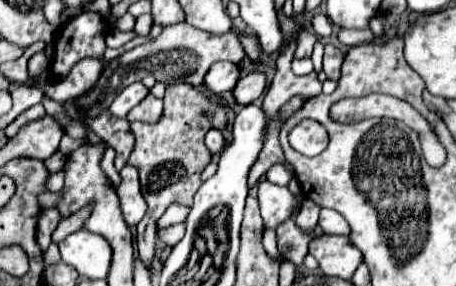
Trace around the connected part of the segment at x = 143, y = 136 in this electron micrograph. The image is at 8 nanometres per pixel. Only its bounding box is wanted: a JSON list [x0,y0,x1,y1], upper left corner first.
[129,84,231,268]

